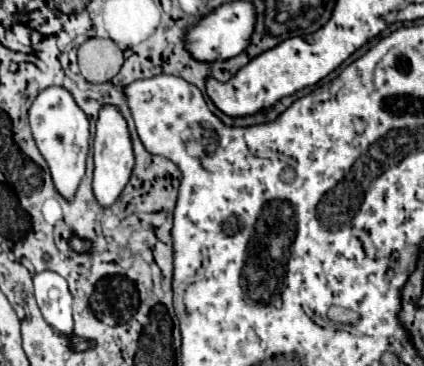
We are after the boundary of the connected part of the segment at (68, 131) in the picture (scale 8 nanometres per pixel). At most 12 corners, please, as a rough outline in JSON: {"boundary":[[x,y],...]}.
{"boundary":[[49,86],[29,108],[57,192],[85,174],[89,120],[69,90]]}

